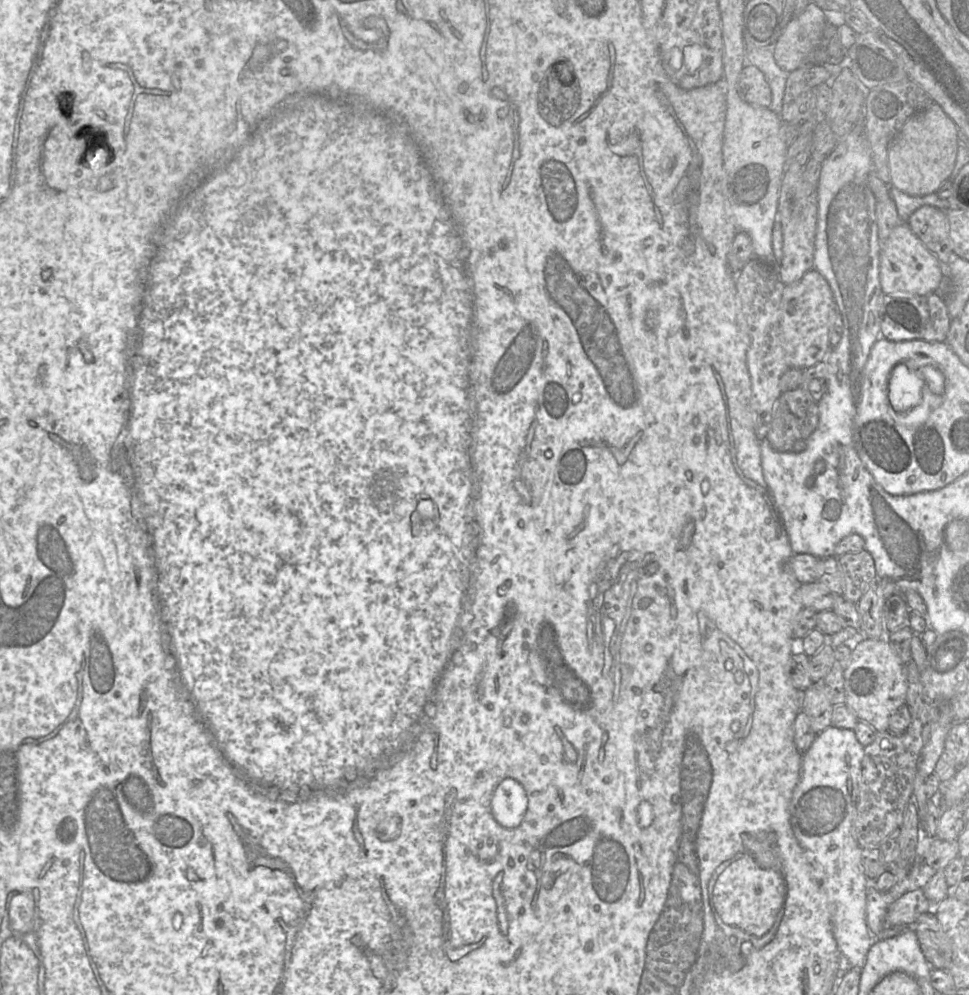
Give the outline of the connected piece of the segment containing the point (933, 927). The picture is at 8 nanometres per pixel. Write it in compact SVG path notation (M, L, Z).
M934 913L920 915L908 928L915 932L921 951L931 967L947 970L953 960L952 943Z

